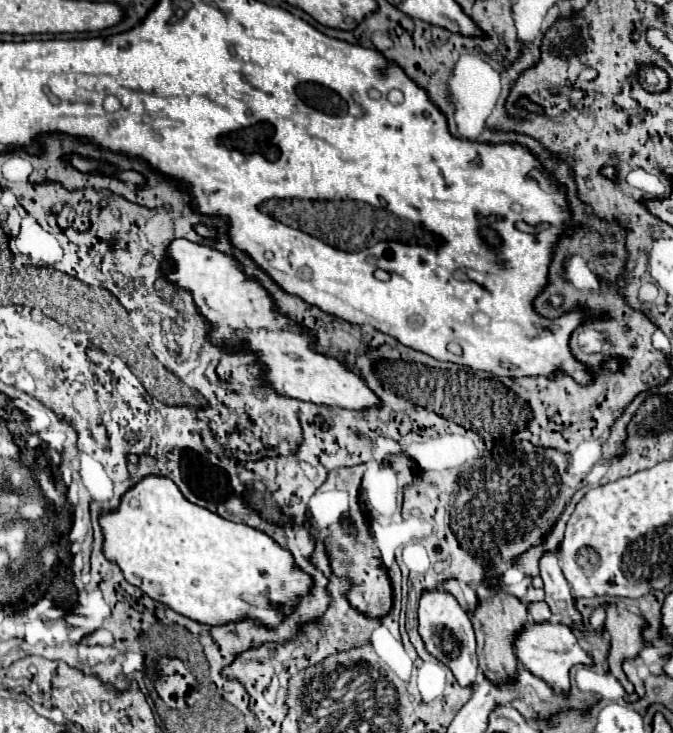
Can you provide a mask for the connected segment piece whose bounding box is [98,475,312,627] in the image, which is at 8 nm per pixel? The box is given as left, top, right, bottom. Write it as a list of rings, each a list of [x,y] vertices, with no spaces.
[[[146,475],[134,483],[122,497],[116,509],[98,517],[104,543],[102,553],[116,563],[126,581],[140,587],[152,599],[168,605],[180,615],[198,623],[222,625],[252,617],[268,627],[274,627],[290,611],[296,597],[308,593],[312,579],[294,567],[292,555],[274,543],[266,533],[244,523],[228,521],[204,507],[186,501],[176,483],[162,475]]]

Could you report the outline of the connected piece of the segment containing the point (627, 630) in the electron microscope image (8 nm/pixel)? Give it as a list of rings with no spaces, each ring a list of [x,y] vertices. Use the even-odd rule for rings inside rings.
[[[614,603],[604,605],[604,611],[606,611],[606,619],[604,619],[602,627],[610,635],[610,653],[608,653],[610,673],[622,683],[622,687],[628,693],[634,693],[632,683],[628,681],[626,673],[622,671],[622,661],[634,659],[636,653],[644,647],[644,641],[640,637],[644,619]]]

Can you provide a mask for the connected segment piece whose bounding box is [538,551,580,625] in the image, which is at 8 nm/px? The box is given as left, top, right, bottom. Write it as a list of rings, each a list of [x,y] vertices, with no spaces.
[[[544,551],[540,555],[540,577],[544,581],[544,589],[546,589],[546,603],[552,611],[560,611],[560,613],[568,613],[570,615],[570,623],[580,625],[580,615],[574,607],[574,599],[570,597],[570,587],[566,585],[566,579],[562,577],[560,565],[558,565],[558,555],[556,551]]]

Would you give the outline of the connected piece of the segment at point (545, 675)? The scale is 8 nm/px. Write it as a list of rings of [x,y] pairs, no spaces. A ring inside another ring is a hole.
[[[544,621],[544,623],[526,623],[514,637],[512,641],[516,659],[530,669],[538,679],[546,681],[550,687],[558,687],[560,691],[568,691],[570,681],[568,681],[568,671],[572,665],[584,663],[584,665],[592,665],[590,655],[578,645],[576,637],[572,635],[572,631],[566,625],[560,623],[552,623],[552,621]]]

